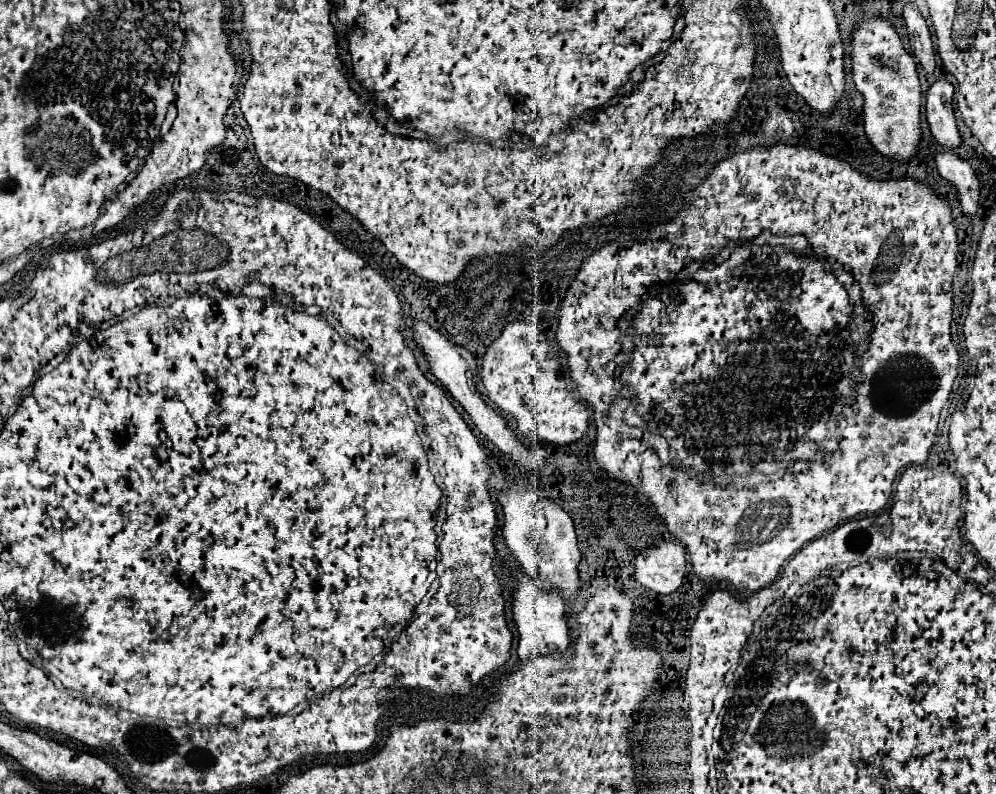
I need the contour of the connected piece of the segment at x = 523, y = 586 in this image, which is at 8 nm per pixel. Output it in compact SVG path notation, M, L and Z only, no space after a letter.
M518 572L518 588L514 592L512 612L520 632L520 642L518 642L520 660L532 660L554 652L564 652L568 648L570 636L562 616L562 600L552 592L542 592L540 588L534 588L530 576L526 576L524 572Z

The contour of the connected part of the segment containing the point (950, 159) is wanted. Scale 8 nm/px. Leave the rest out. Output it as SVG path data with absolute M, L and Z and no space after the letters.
M954 152L936 154L936 164L940 176L956 188L956 200L960 202L962 214L974 216L978 212L980 182L968 162L960 160Z

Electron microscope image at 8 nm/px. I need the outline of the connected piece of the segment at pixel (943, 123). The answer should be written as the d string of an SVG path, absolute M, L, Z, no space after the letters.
M936 80L926 92L926 120L930 124L932 136L948 150L956 150L962 144L952 108L952 94L954 88L948 80Z

